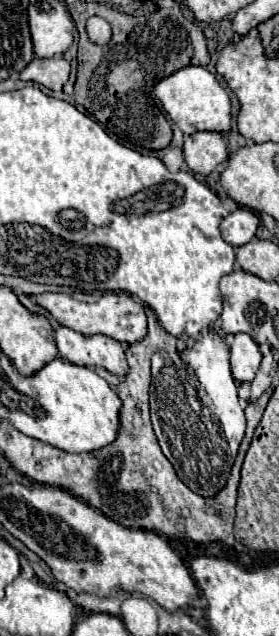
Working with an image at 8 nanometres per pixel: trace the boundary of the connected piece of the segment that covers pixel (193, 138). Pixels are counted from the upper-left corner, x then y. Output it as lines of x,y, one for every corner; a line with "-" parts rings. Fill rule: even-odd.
195,132
185,136
185,164
193,174
207,176
229,158
227,136
223,132

